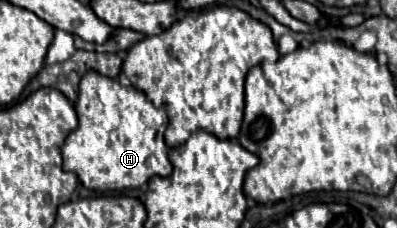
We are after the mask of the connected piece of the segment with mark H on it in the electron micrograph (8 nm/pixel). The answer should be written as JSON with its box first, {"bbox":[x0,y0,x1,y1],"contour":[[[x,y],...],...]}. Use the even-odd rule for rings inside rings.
{"bbox":[62,71,172,191],"contour":[[[88,71],[80,81],[78,101],[78,127],[66,137],[62,145],[64,169],[78,175],[80,183],[92,191],[118,191],[144,185],[150,177],[168,177],[172,173],[172,163],[168,159],[168,145],[164,141],[164,131],[168,127],[166,107],[156,107],[142,91],[132,85],[122,85],[118,79],[106,77],[98,71]]]}

